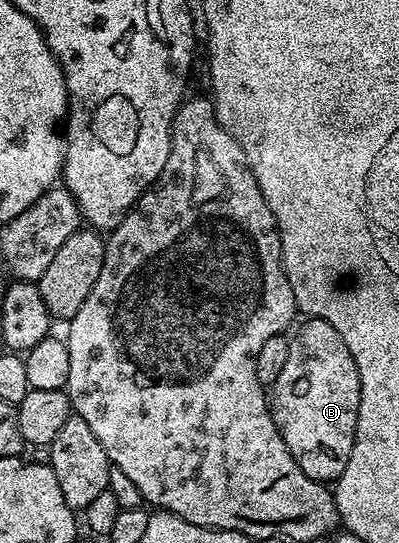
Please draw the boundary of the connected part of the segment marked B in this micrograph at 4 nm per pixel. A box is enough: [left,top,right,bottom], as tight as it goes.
[270,317,360,483]

